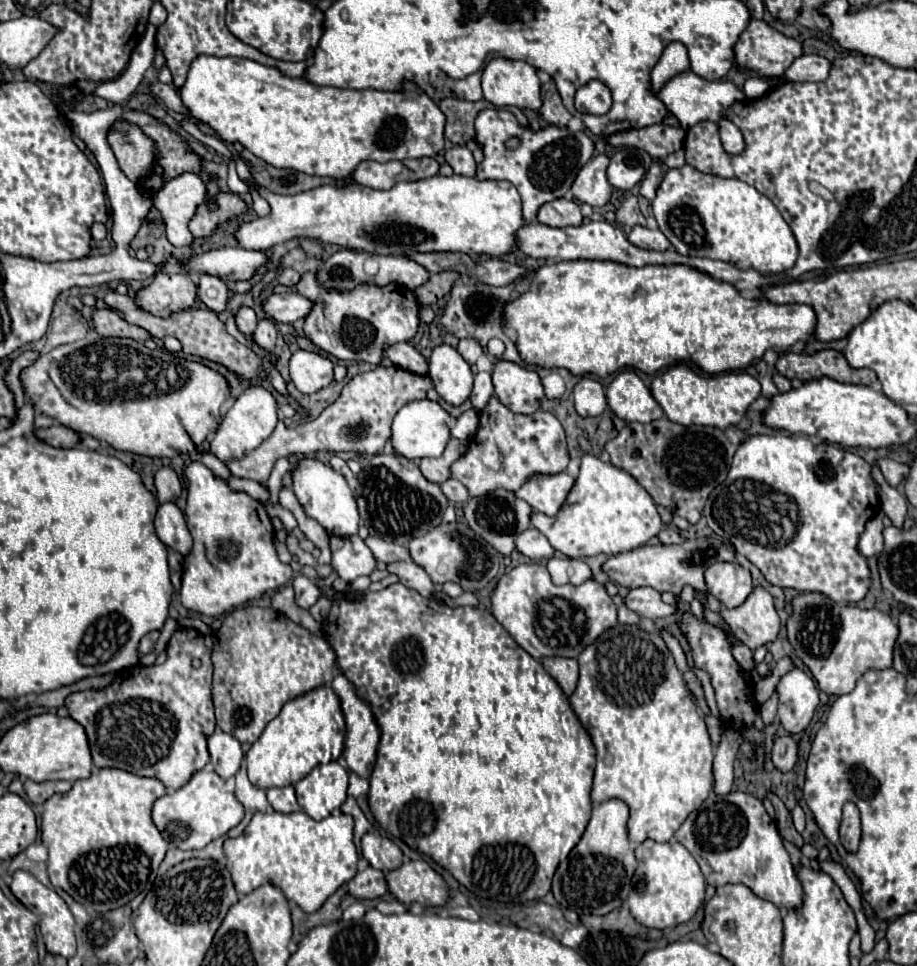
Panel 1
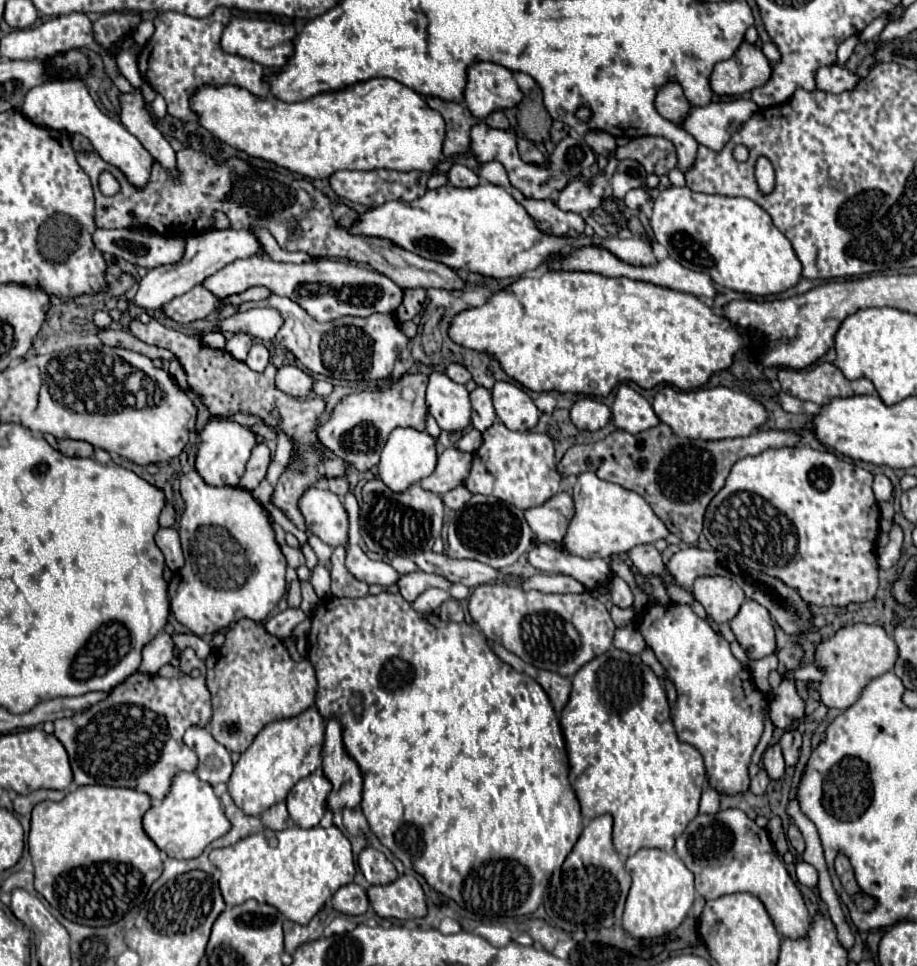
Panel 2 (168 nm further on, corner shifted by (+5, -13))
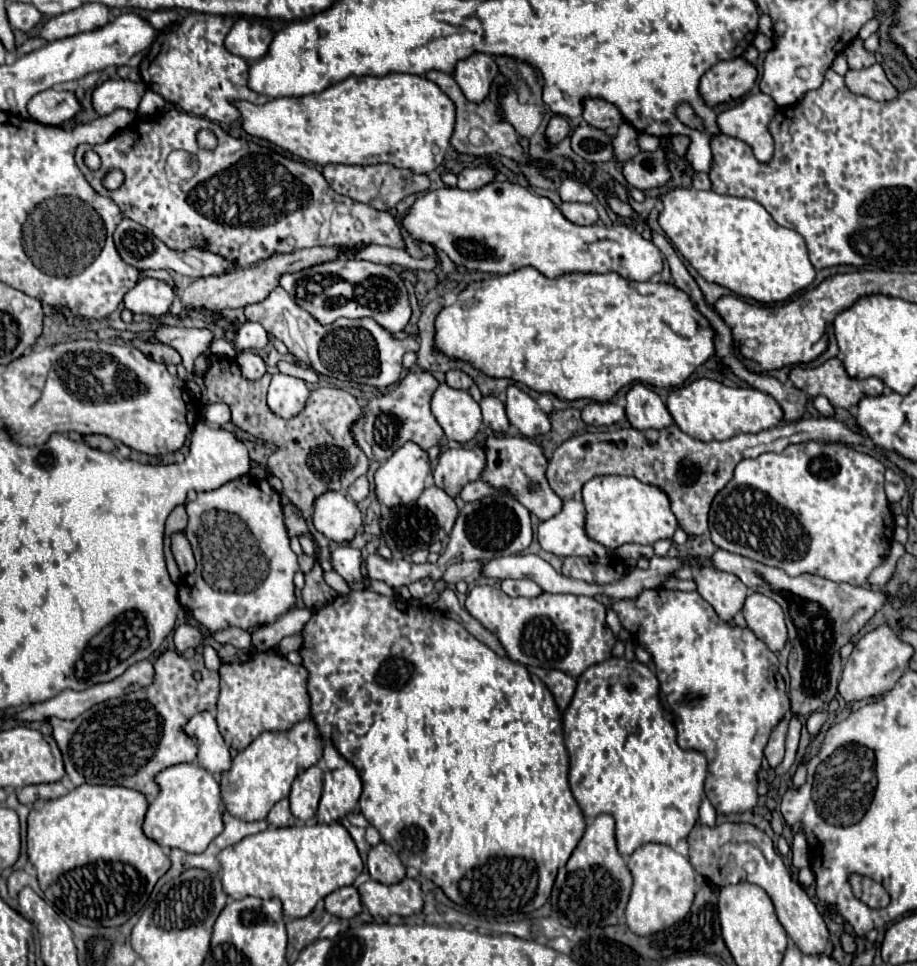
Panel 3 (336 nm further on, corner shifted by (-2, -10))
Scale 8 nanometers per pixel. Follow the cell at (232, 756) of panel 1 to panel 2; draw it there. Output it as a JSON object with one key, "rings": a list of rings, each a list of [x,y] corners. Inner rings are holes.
{"rings":[[[188,727],[184,733],[184,743],[198,755],[198,777],[210,785],[228,783],[232,775],[232,759],[224,745],[220,745],[206,729]]]}

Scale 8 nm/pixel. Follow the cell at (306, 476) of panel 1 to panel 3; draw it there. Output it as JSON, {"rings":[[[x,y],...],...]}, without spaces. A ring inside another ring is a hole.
{"rings":[[[325,492],[315,500],[313,524],[329,540],[337,544],[345,544],[353,540],[363,520],[357,504],[351,502],[345,494]]]}

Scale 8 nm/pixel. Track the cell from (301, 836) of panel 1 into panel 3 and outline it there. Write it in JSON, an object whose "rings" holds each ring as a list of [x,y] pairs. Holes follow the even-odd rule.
{"rings":[[[313,824],[313,826],[269,826],[265,832],[247,836],[241,844],[233,844],[219,852],[223,866],[223,888],[233,900],[247,896],[279,898],[283,912],[291,918],[305,918],[313,912],[319,900],[331,892],[349,886],[363,870],[363,860],[357,846],[343,824]]]}

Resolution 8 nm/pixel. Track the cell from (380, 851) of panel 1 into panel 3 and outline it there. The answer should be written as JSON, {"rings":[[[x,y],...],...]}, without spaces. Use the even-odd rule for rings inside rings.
{"rings":[[[379,842],[369,850],[367,868],[371,878],[381,884],[397,884],[405,878],[405,866],[401,864],[393,848],[389,848],[389,844],[385,842]]]}

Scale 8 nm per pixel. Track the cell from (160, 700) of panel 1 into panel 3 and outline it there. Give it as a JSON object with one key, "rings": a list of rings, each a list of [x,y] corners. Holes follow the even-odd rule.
{"rings":[[[163,652],[155,662],[155,678],[149,686],[123,694],[119,698],[111,698],[103,704],[97,704],[89,712],[83,712],[81,716],[73,718],[73,720],[53,718],[49,722],[53,726],[53,738],[57,740],[61,754],[63,754],[65,772],[75,786],[79,786],[83,782],[85,784],[125,786],[125,788],[143,792],[147,796],[147,800],[151,802],[159,794],[155,776],[161,770],[175,766],[175,764],[197,760],[197,744],[181,732],[181,726],[197,712],[211,710],[217,702],[217,696],[219,696],[219,674],[205,668],[201,654],[195,654],[191,660],[183,660],[177,652]],[[193,672],[201,672],[203,678],[195,680]]]}

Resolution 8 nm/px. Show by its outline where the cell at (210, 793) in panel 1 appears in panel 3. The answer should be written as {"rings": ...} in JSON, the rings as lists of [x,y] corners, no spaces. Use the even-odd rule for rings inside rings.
{"rings":[[[177,764],[169,766],[157,774],[157,784],[161,788],[159,796],[149,804],[145,814],[143,832],[147,838],[155,840],[159,846],[179,848],[191,854],[201,854],[211,844],[215,836],[223,832],[223,812],[219,784],[213,776],[199,764]]]}

